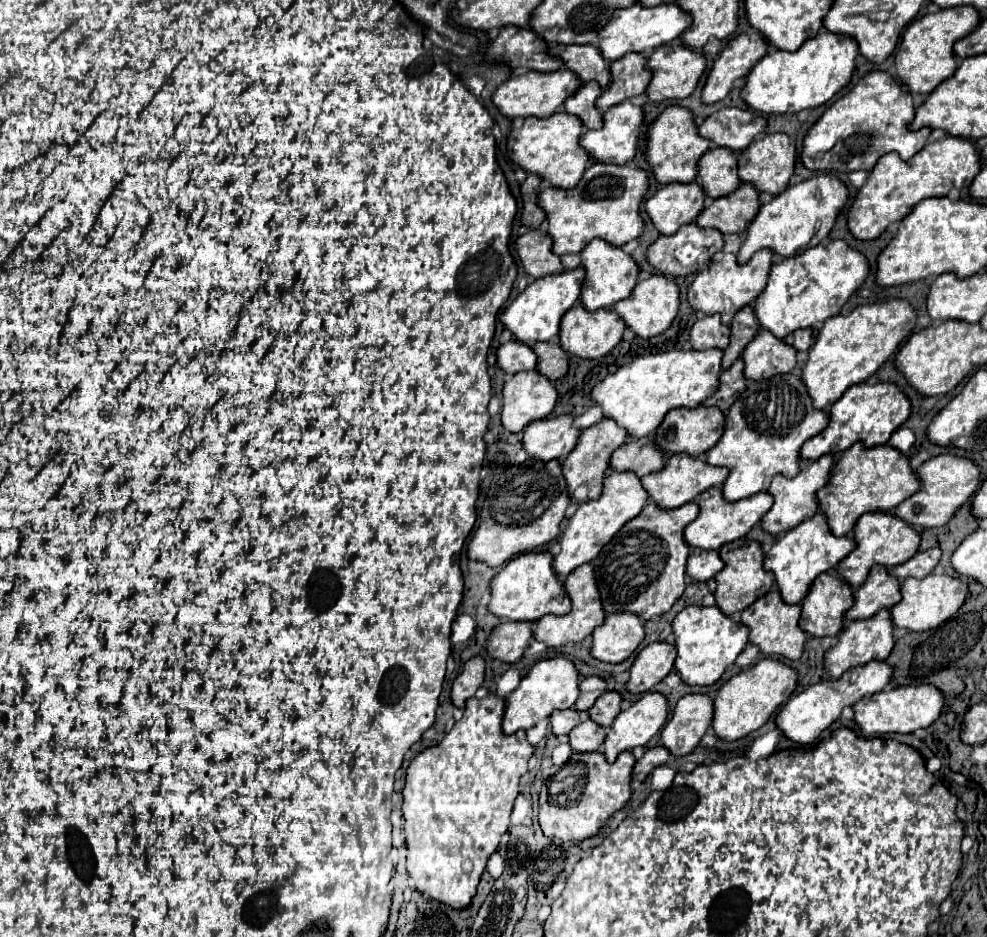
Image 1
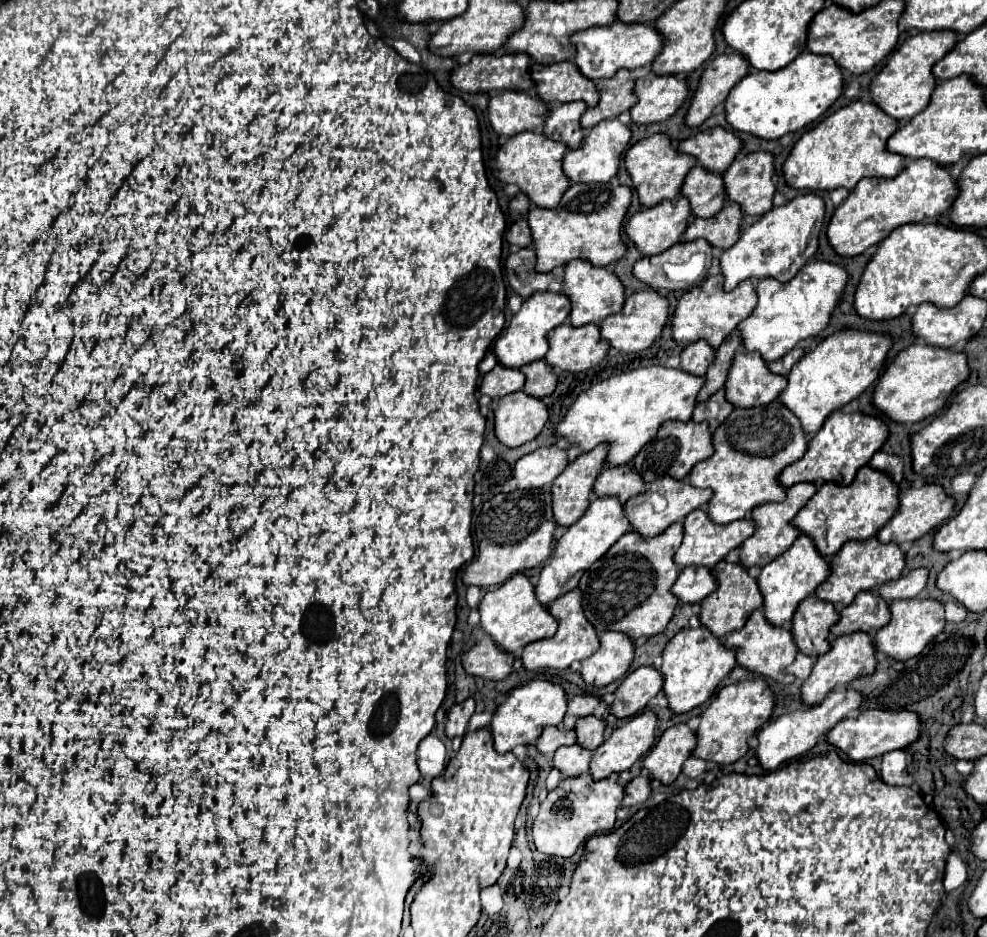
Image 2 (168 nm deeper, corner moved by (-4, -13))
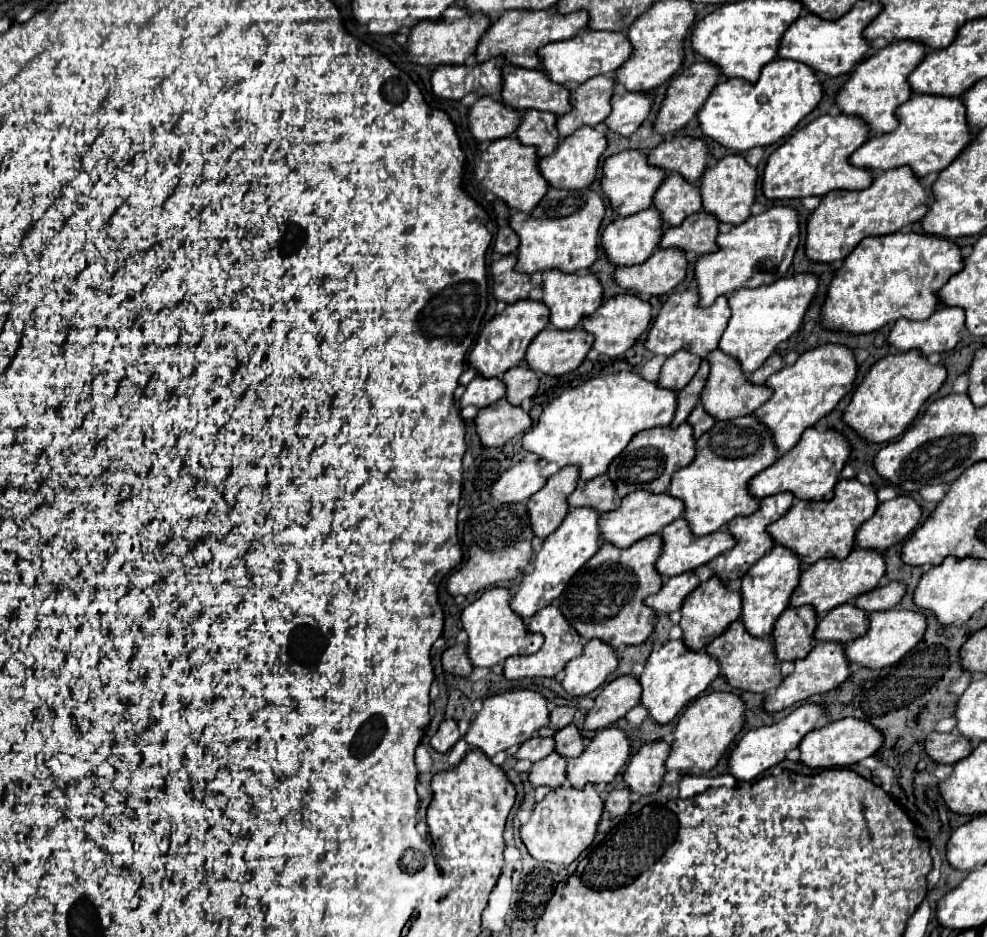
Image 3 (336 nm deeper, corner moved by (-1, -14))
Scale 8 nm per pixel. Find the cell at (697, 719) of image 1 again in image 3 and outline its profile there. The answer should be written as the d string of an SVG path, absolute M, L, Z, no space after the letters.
M656 740L644 744L628 762L624 770L624 782L636 794L654 794L662 786L666 774L666 758L670 756L670 744Z

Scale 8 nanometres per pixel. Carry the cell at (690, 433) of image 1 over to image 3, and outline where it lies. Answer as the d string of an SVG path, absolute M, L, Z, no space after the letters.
M684 422L678 428L666 426L666 428L650 428L642 430L632 438L632 442L626 446L626 450L610 464L608 476L616 484L618 496L626 496L634 490L650 490L650 492L668 492L670 478L680 468L688 466L696 456L696 440L694 440L694 428Z

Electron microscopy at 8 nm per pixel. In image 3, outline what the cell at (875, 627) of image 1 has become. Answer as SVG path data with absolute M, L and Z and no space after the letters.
M818 642L806 658L796 660L794 672L784 678L784 682L776 688L774 694L770 694L766 698L766 710L768 712L780 712L780 710L784 710L788 706L794 706L798 702L808 700L814 694L822 694L822 692L834 690L838 684L846 682L850 672L852 672L850 670L850 662L846 658L842 642L838 642L838 644L836 642Z

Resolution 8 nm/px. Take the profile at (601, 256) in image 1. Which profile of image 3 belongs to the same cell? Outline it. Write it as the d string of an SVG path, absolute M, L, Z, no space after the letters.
M546 270L544 272L544 304L550 308L550 322L558 330L572 330L580 326L586 314L594 314L604 298L604 288L594 274L566 274L562 270Z

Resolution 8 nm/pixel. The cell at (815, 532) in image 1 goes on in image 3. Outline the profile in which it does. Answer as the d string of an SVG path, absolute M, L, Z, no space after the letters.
M776 544L766 556L762 556L744 576L742 576L742 622L752 636L766 638L774 630L778 614L788 608L794 590L798 588L802 574L802 562L796 552L786 546Z

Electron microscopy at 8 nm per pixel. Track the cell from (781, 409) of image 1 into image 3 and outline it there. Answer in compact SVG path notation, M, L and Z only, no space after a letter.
M756 416L718 420L712 430L696 440L696 458L672 478L668 494L684 500L684 518L696 536L712 534L724 528L736 516L748 516L758 510L758 498L750 494L750 480L778 460L774 438Z

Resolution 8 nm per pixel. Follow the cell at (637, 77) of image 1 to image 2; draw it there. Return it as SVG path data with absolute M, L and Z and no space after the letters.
M619 69L609 79L599 79L597 91L601 95L599 103L581 115L583 129L589 129L605 119L615 119L623 111L629 111L629 107L633 107L633 101L637 101L637 97L633 97L633 81L625 69Z

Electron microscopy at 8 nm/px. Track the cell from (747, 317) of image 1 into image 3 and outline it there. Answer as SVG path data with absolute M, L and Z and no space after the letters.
M702 360L700 368L698 368L698 372L694 374L694 378L690 380L690 384L678 392L678 408L676 408L676 416L674 416L674 420L672 420L672 428L676 428L678 424L686 422L690 410L694 410L694 406L700 402L702 386L706 386L708 374L710 374L710 362Z

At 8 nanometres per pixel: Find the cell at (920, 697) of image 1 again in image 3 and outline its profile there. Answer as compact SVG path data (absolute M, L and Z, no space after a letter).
M844 718L838 722L830 722L824 728L812 730L800 742L800 760L812 768L828 768L828 766L850 766L868 756L874 756L884 744L884 734L876 726L858 718Z

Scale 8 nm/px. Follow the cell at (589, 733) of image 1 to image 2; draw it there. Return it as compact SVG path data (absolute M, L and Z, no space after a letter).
M579 745L561 747L553 755L553 767L559 769L561 777L579 777L589 771L589 749L581 749Z

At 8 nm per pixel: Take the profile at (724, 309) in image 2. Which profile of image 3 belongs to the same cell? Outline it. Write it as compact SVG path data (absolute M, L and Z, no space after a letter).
M698 290L674 292L664 302L660 314L656 316L646 338L646 348L662 356L672 356L674 352L686 348L704 358L710 350L718 348L718 338L722 336L722 330L726 330L728 320L730 320L730 306L726 306L726 296L720 296L710 308L702 308L698 306Z

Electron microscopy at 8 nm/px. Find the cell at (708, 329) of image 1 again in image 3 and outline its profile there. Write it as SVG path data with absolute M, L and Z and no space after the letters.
M680 350L678 354L672 354L660 372L658 384L672 390L682 390L690 382L690 378L696 374L702 358L696 354L690 354L688 350Z

